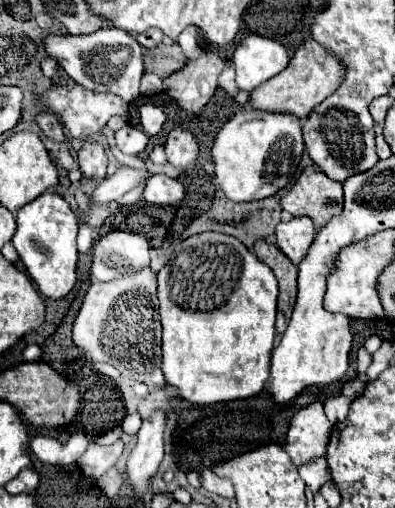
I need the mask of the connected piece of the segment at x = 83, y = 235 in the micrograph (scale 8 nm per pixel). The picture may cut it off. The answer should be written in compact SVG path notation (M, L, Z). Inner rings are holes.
M89 224L79 228L79 236L77 236L77 244L79 244L79 254L89 252L91 244L93 244L93 228Z

